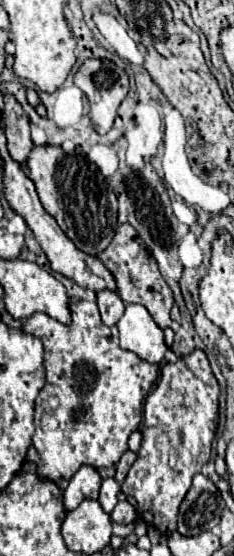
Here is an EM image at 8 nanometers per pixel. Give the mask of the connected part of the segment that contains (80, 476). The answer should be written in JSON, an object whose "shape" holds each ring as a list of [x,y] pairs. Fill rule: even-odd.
{"shape":[[[81,466],[73,474],[73,478],[69,480],[69,484],[63,492],[63,502],[65,502],[67,512],[77,508],[81,504],[81,500],[85,500],[85,498],[97,498],[99,488],[101,488],[101,476],[99,476],[97,468]]]}

